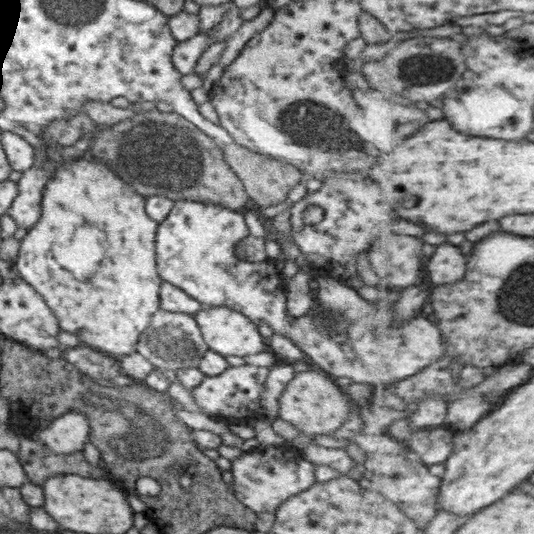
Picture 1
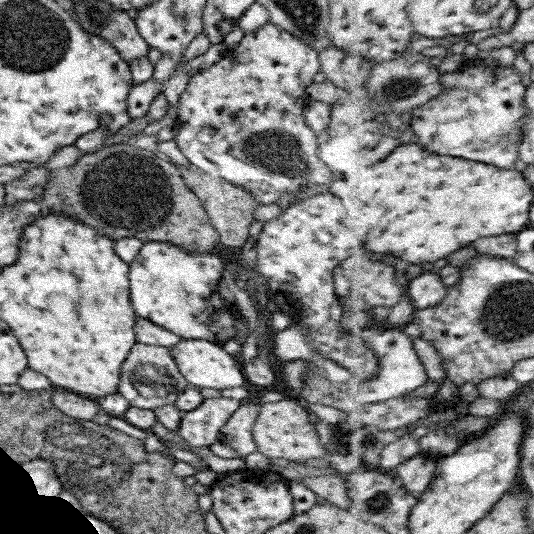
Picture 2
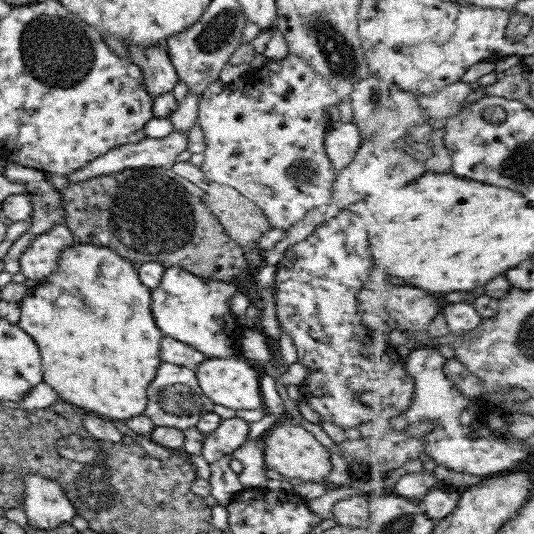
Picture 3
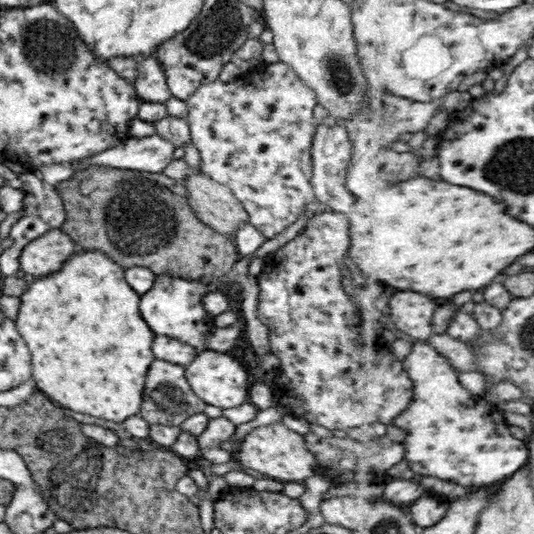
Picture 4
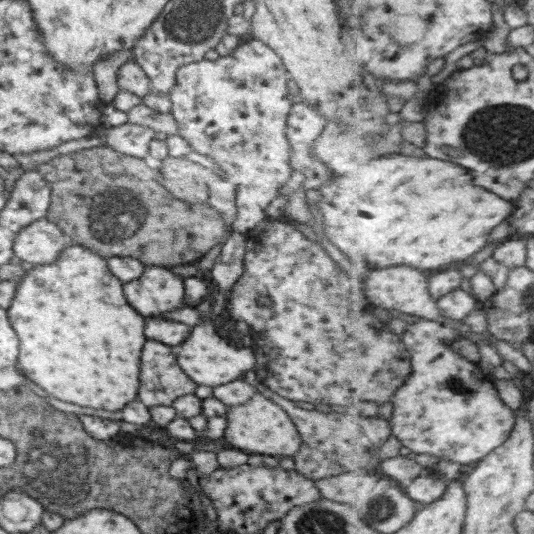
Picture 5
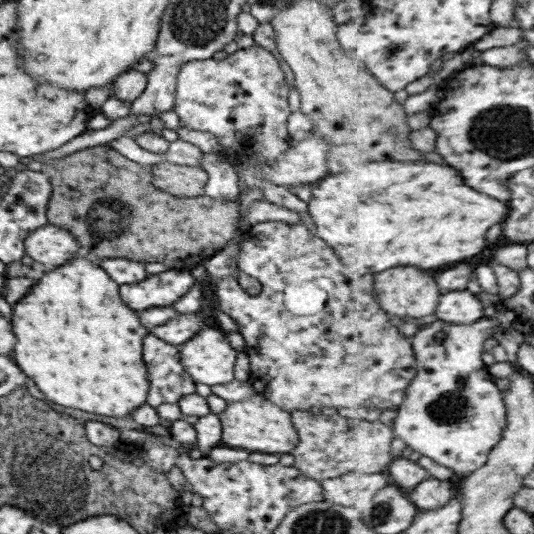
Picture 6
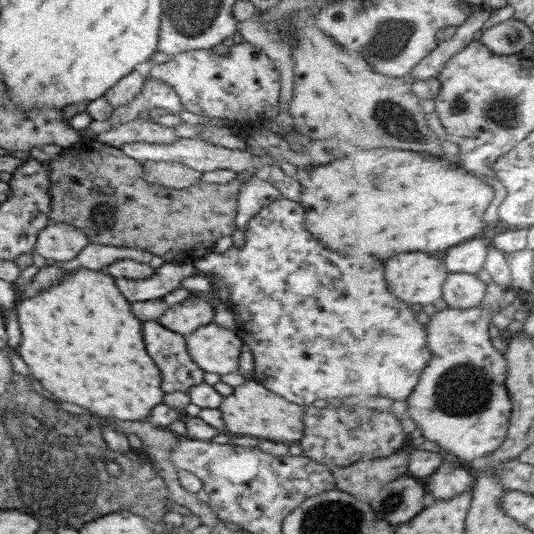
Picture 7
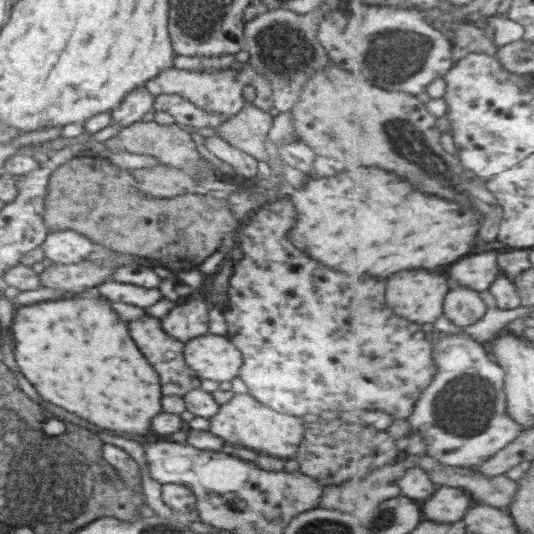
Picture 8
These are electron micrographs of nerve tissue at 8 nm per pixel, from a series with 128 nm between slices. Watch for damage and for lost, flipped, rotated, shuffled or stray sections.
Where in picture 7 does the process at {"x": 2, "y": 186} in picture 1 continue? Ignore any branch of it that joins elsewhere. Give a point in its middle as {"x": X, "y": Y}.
{"x": 12, "y": 230}

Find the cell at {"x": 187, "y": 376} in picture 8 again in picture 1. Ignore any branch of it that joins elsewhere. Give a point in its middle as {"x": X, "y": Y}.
{"x": 168, "y": 335}

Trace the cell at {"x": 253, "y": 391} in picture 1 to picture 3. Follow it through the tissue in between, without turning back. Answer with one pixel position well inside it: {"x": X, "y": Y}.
{"x": 232, "y": 433}

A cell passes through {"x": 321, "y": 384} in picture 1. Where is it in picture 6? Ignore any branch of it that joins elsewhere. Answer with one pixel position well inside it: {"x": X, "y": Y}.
{"x": 258, "y": 425}

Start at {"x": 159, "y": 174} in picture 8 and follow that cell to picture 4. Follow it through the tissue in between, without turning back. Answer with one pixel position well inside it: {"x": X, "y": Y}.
{"x": 215, "y": 203}

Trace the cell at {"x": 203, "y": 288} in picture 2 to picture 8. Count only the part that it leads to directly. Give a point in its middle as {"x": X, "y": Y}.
{"x": 137, "y": 296}

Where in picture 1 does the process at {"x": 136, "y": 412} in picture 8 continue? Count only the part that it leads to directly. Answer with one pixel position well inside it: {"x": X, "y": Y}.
{"x": 92, "y": 257}

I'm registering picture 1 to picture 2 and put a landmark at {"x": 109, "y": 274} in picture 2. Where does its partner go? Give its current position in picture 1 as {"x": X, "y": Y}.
{"x": 138, "y": 238}

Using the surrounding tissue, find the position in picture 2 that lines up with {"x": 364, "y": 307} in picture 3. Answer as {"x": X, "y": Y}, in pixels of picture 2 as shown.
{"x": 340, "y": 284}

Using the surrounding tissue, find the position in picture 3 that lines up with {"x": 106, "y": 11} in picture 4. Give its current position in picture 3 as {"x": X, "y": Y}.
{"x": 111, "y": 13}

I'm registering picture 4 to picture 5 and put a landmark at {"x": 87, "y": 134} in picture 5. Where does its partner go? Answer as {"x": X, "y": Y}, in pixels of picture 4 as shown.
{"x": 107, "y": 149}

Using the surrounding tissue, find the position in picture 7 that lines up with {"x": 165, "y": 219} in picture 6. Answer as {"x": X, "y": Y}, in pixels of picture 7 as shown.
{"x": 165, "y": 211}

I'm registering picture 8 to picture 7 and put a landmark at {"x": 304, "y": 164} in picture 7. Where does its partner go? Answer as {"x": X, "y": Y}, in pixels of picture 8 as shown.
{"x": 306, "y": 176}

